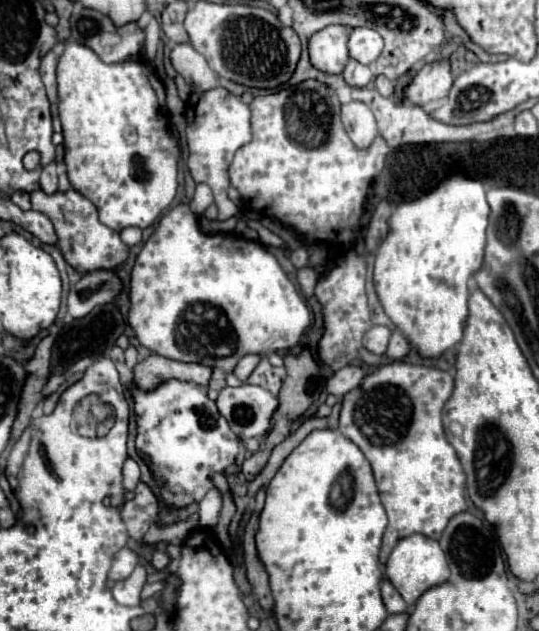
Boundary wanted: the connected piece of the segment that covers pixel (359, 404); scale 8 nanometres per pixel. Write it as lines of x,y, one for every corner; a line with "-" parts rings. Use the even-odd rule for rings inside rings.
392,362
368,374
368,378
362,380
360,388
354,388
342,400
340,432
344,432
344,436
348,436
372,464
380,500
388,514
388,526
382,538
380,562
386,562
396,542
410,534
418,532
438,540
444,528
448,526
450,518
466,510
466,498
464,498
466,476
442,428
442,408
450,398
452,390
454,390
454,380
448,372
428,366
414,366
406,362

